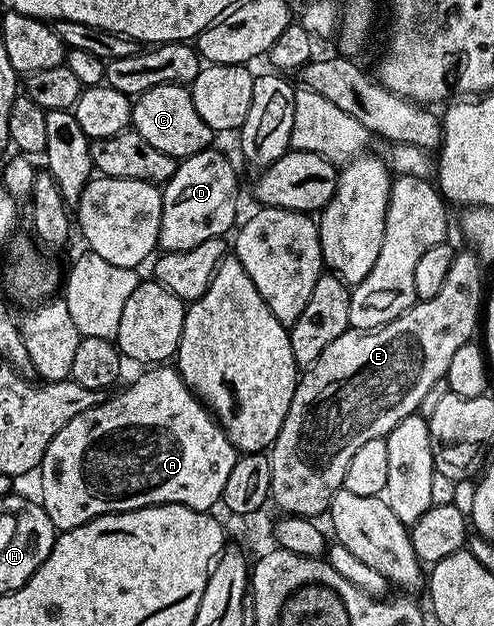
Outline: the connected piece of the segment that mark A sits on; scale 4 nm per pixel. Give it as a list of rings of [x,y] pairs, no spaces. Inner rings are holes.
[[[155,365],[144,371],[147,372],[136,383],[129,384],[124,391],[116,390],[114,392],[116,395],[112,399],[107,399],[104,403],[97,404],[96,407],[88,406],[80,415],[73,417],[55,434],[53,441],[49,441],[43,454],[43,461],[37,468],[37,476],[39,475],[39,491],[43,494],[41,506],[45,509],[51,524],[55,526],[56,532],[72,531],[102,515],[115,515],[118,511],[136,511],[142,507],[160,507],[163,503],[176,503],[194,511],[210,512],[211,506],[222,500],[225,481],[237,458],[235,446],[231,444],[229,437],[219,426],[215,416],[207,410],[203,400],[187,388],[186,381],[179,376],[174,366]]]

